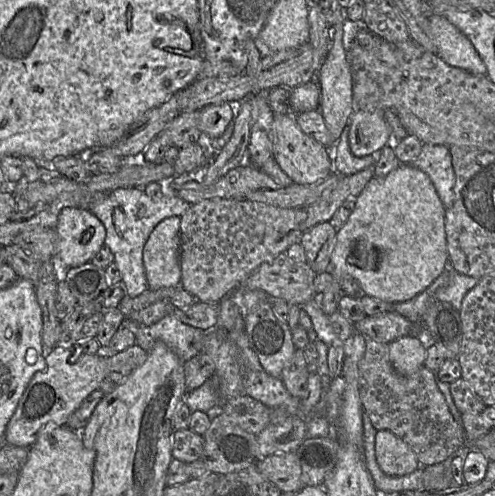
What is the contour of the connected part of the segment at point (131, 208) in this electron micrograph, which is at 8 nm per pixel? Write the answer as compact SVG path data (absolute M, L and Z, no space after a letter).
M172 179L159 181L163 194L161 198L151 198L139 187L116 188L102 200L94 202L89 209L106 229L104 246L113 253L113 262L124 283L124 293L130 298L135 298L148 289L142 255L150 233L160 221L171 216L182 216L191 205L175 194Z

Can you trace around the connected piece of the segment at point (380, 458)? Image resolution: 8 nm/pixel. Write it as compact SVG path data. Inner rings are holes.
M388 430L377 431L375 456L382 472L392 477L410 474L420 467L411 448Z

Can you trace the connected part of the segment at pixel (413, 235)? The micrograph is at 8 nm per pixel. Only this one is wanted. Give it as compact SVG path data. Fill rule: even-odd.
M400 164L383 178L373 177L357 196L347 222L337 230L328 270L333 280L322 294L318 294L322 311L326 315L338 311L342 298L340 278L347 274L358 282L361 294L388 303L405 302L424 291L448 265L445 212L429 176L412 164Z

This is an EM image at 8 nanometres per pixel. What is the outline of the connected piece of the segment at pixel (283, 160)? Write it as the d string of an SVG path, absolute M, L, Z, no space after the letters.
M294 113L274 115L273 158L282 171L296 184L312 185L331 174L327 148L301 130L295 120Z

